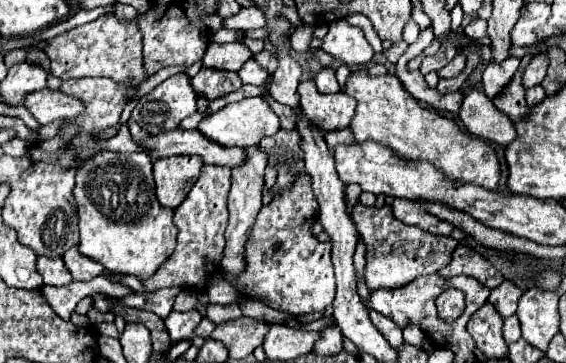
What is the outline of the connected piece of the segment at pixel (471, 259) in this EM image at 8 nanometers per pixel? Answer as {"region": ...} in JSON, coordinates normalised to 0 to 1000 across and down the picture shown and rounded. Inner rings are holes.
{"region":[[[809,675],[799,697],[795,730],[777,741],[774,752],[781,763],[827,758],[827,763],[837,763],[848,780],[855,780],[862,796],[873,796],[890,774],[887,752],[862,713],[855,713],[845,691],[837,691],[834,680],[823,680],[823,675]]]}

